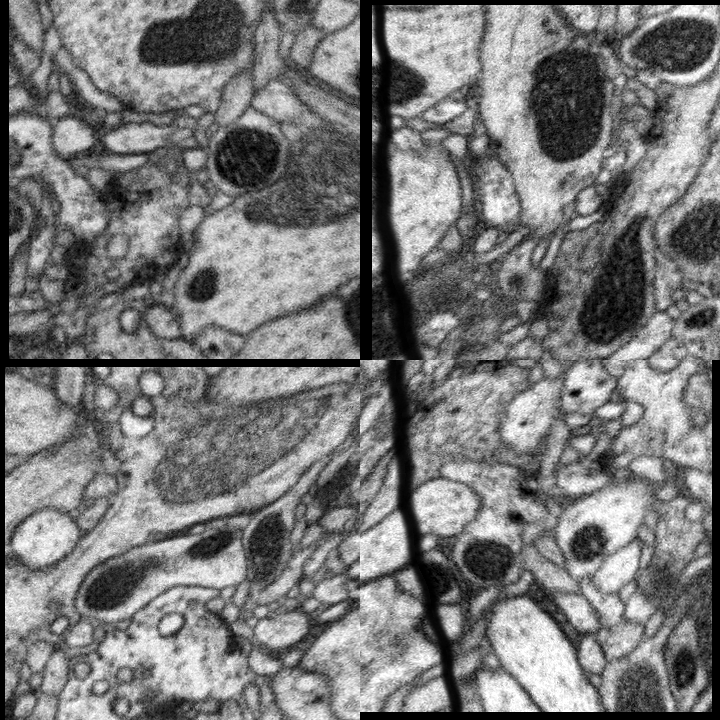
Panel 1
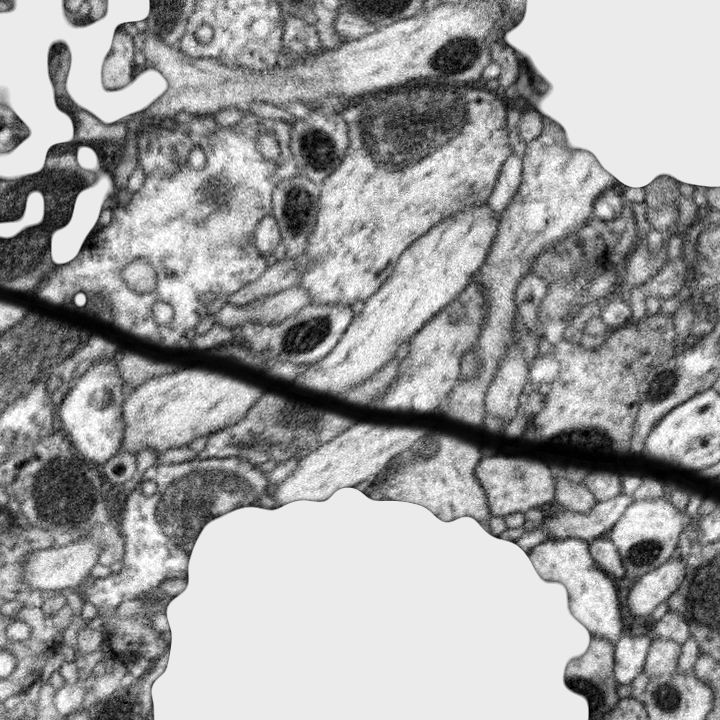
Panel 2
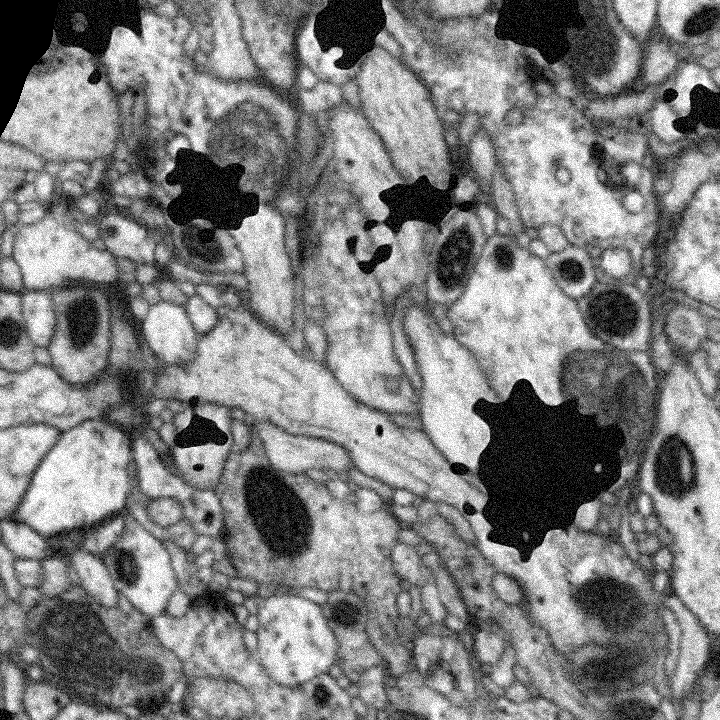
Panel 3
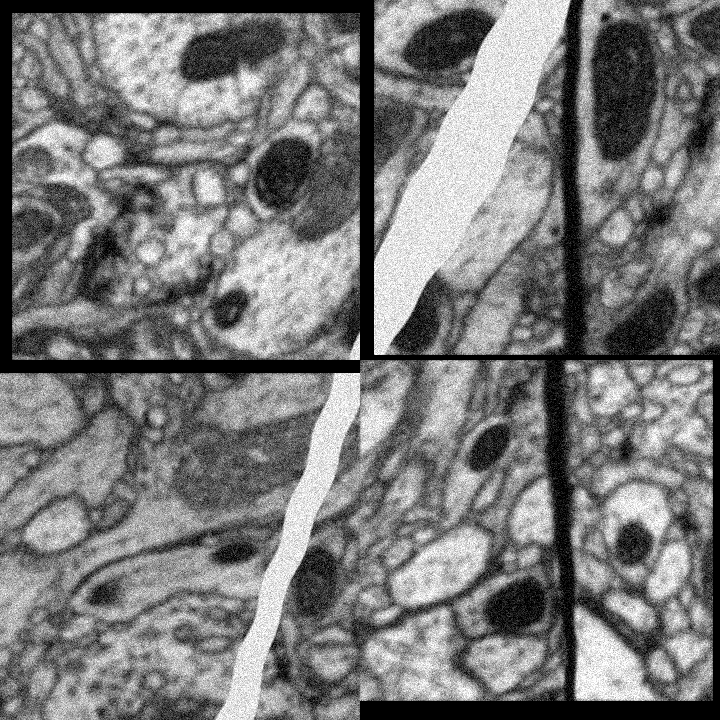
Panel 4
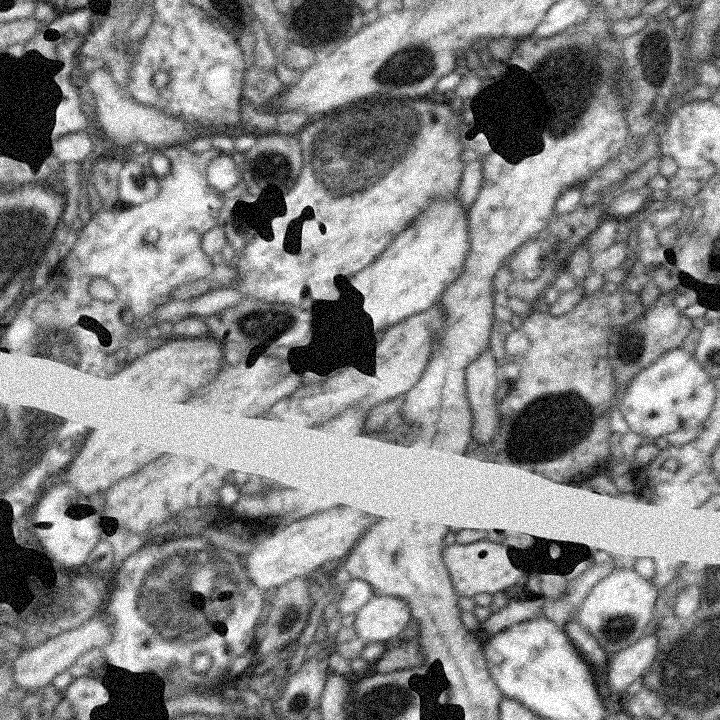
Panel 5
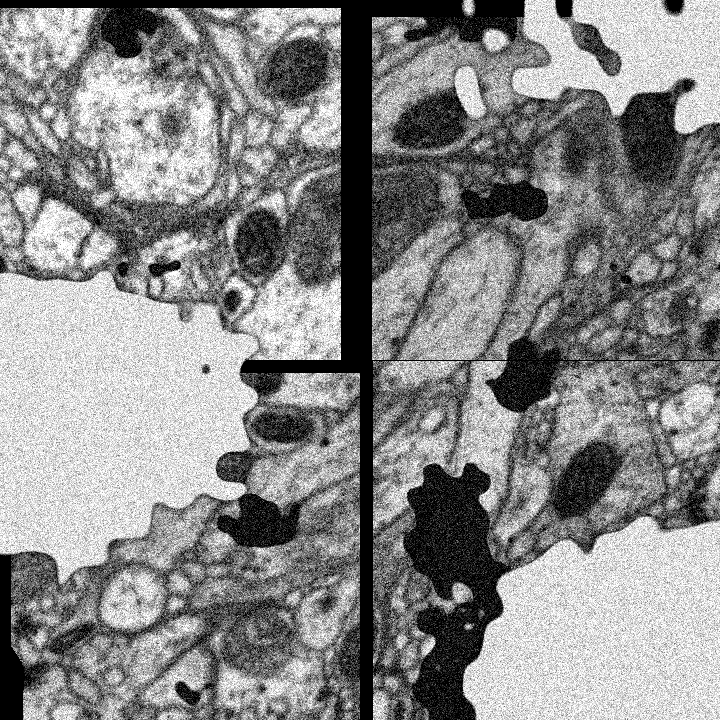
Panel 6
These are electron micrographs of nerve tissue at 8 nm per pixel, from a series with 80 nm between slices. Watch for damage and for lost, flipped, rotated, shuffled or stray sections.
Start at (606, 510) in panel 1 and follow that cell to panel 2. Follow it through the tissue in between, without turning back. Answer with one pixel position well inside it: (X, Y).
(647, 533)

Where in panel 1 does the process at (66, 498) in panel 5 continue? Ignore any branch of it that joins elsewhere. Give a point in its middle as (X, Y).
(49, 535)

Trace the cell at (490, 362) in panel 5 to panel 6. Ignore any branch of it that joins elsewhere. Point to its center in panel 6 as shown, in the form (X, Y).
(529, 490)

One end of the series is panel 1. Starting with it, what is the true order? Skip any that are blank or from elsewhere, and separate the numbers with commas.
1, 4, 6, 3, 5, 2

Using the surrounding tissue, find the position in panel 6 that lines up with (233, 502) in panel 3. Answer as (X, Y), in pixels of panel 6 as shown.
(592, 523)

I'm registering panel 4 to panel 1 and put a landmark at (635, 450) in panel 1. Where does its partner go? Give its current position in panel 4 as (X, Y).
(658, 440)

